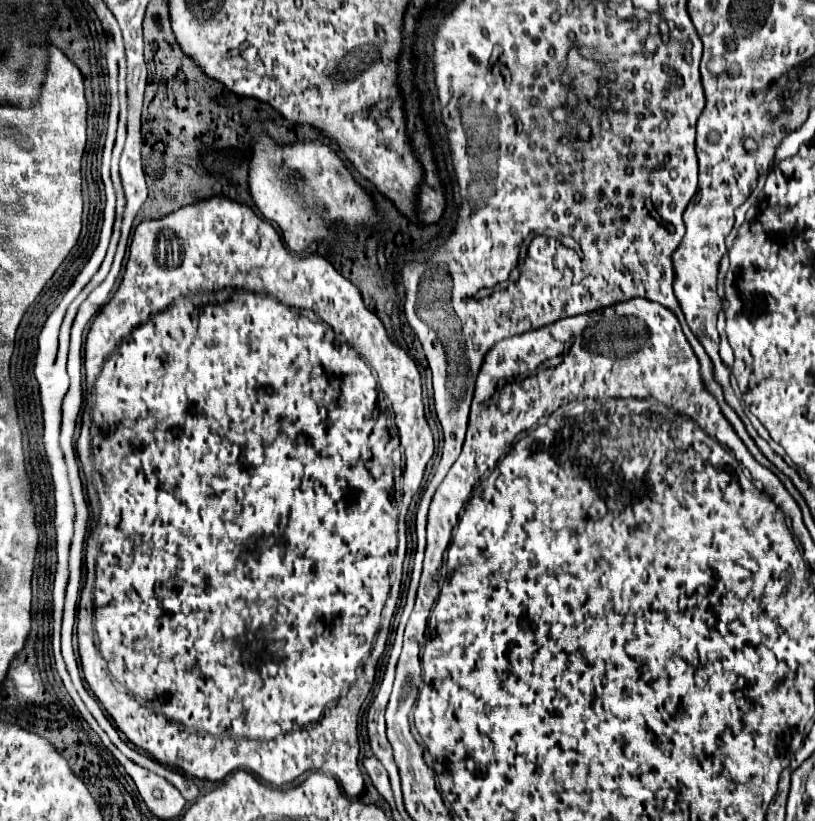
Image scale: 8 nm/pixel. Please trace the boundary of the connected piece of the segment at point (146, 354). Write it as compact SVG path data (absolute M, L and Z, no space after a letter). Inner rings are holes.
M220 196L210 198L210 200L202 200L200 204L184 206L178 212L172 212L172 214L160 218L160 220L144 220L142 224L138 224L136 232L134 232L134 238L132 238L132 244L130 244L130 258L128 258L122 282L120 282L116 294L110 298L110 302L104 304L104 308L96 314L94 322L90 326L88 336L86 336L84 351L86 393L87 395L91 394L92 397L94 396L94 408L92 408L92 415L86 411L82 413L82 428L80 437L76 442L76 451L83 472L94 471L94 476L89 476L92 478L86 476L86 494L90 511L90 533L86 540L85 549L84 565L86 568L86 581L81 590L77 610L77 636L79 655L82 658L83 678L90 690L104 704L106 712L112 716L112 720L116 722L116 726L126 734L126 738L136 748L146 750L150 756L154 756L156 760L160 760L160 764L176 768L176 770L182 770L184 774L188 774L192 778L202 778L202 780L214 780L216 782L216 780L222 780L226 774L230 774L236 768L246 768L246 770L258 774L262 780L266 780L272 786L284 786L284 784L290 784L300 774L304 774L306 770L312 768L312 770L320 770L326 776L334 776L336 780L340 780L342 788L344 788L344 792L348 796L358 796L362 792L362 788L364 788L364 776L362 776L362 772L358 768L358 756L360 756L358 714L360 714L360 708L362 708L364 700L366 700L368 692L370 692L370 688L374 684L376 666L379 658L385 651L391 620L397 610L397 603L401 596L403 562L407 552L407 524L405 517L412 501L412 496L418 493L422 486L426 464L430 462L430 458L434 454L434 438L432 438L430 426L428 426L428 422L424 418L422 382L420 382L420 372L416 368L416 362L400 346L396 346L388 338L384 324L378 320L378 316L374 316L364 306L358 288L350 280L346 280L340 272L336 272L334 266L328 260L324 260L318 254L300 258L298 254L286 250L280 234L274 230L274 226L270 222L262 220L260 216L256 216L252 212L252 208L248 208L246 204L224 200ZM336 334L344 334L344 338L348 340L348 344L376 370L378 382L380 382L384 394L392 402L394 422L396 424L392 424L392 414L390 414L390 410L388 410L388 406L384 402L384 396L382 396L382 392L380 392L380 388L376 384L376 378L374 378L372 370L368 368L368 364L364 364L364 360L360 360L360 356L356 356L356 352L352 352L352 348L348 348L348 344L344 344L344 338L336 336Z

